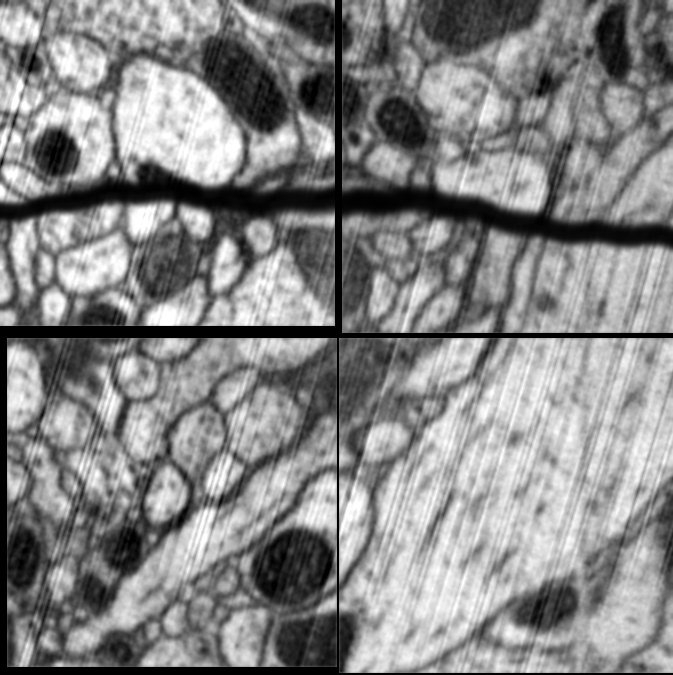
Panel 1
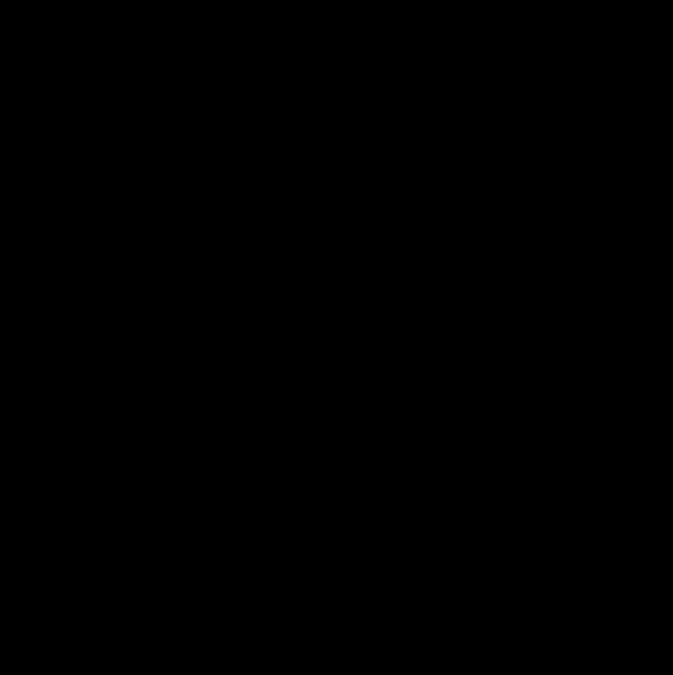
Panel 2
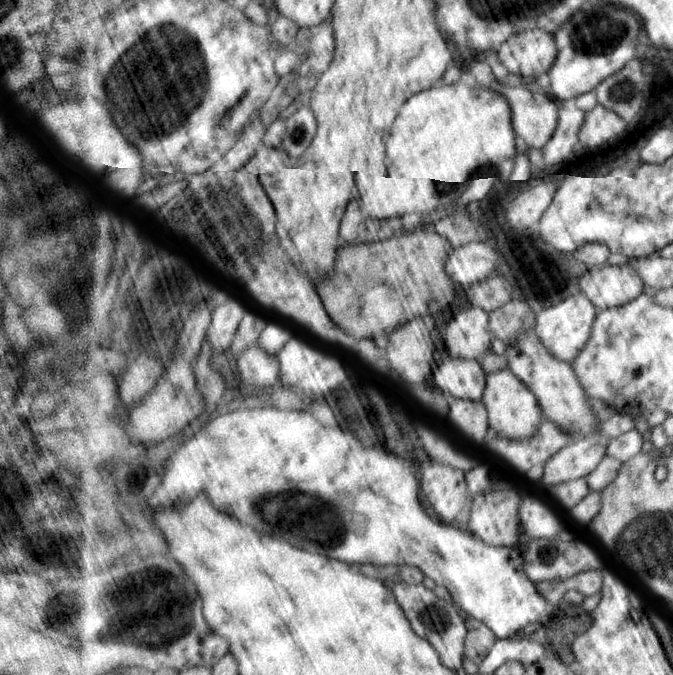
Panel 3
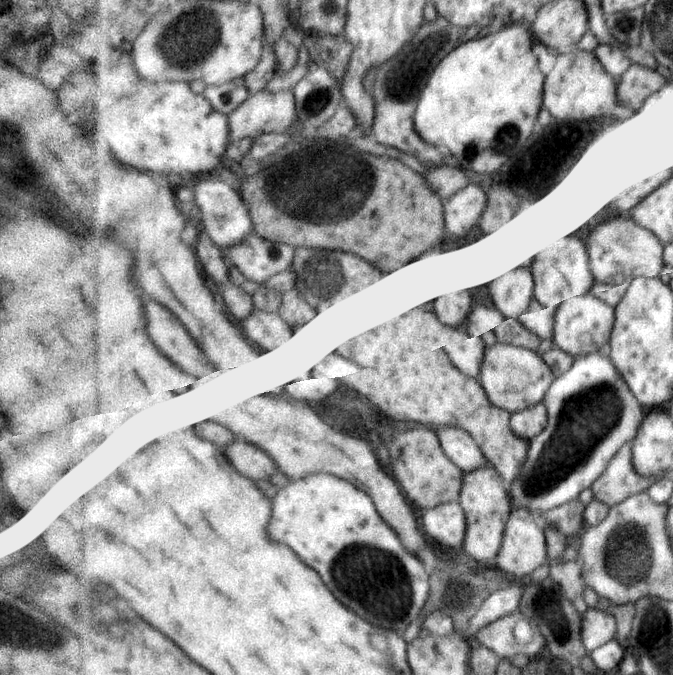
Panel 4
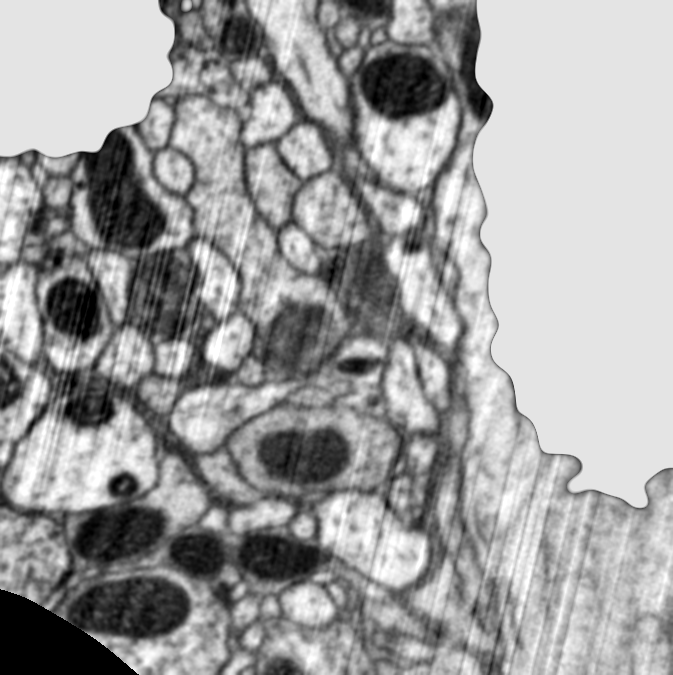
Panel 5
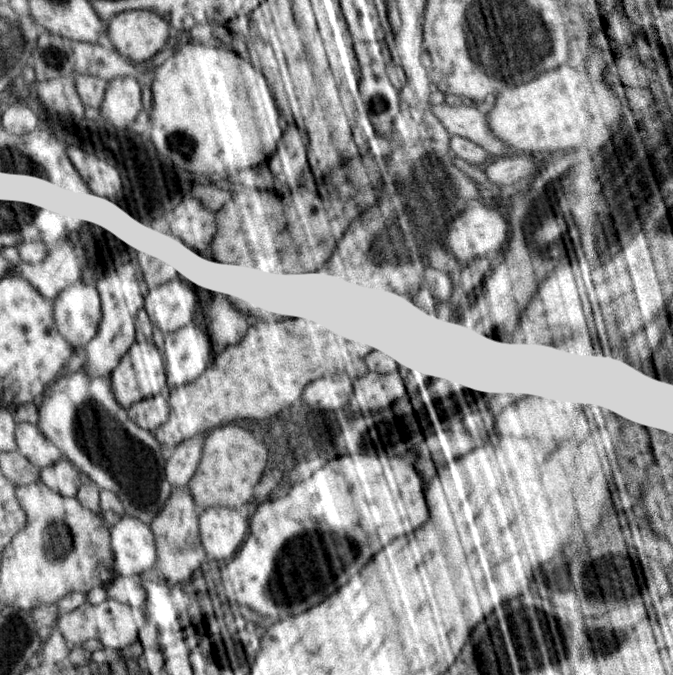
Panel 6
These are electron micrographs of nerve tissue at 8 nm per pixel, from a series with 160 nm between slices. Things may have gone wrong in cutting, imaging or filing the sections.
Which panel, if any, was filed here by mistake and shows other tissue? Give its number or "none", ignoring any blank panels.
none

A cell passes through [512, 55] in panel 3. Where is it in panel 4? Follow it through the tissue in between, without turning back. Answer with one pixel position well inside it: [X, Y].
[560, 25]

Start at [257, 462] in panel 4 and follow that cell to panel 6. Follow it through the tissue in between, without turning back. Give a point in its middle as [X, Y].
[449, 445]

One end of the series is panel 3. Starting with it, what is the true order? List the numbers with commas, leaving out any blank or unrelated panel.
3, 6, 4, 1, 5

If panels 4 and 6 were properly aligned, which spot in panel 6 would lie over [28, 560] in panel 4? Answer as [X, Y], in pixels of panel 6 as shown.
[629, 565]

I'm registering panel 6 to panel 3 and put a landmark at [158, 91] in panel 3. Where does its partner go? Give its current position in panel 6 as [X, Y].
[516, 50]

